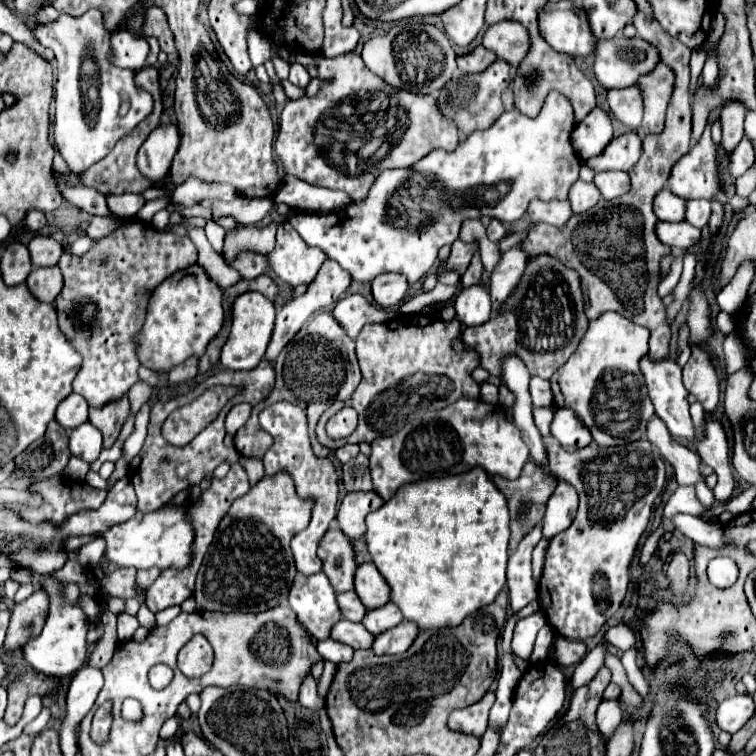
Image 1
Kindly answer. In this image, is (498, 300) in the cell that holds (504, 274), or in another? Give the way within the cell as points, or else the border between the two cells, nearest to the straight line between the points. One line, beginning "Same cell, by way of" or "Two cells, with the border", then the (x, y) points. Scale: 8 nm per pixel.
Same cell, by way of (500, 287)

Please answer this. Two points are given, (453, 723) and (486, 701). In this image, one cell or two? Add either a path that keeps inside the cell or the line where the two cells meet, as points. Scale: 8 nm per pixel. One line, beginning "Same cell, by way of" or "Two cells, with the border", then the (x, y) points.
Same cell, by way of (471, 720)

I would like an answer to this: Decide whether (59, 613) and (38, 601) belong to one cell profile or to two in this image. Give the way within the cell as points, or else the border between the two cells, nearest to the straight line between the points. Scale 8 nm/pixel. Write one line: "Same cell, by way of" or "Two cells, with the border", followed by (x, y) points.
Two cells, with the border (22, 647), (30, 639), (40, 635), (49, 615), (49, 595), (44, 588), (40, 587)

